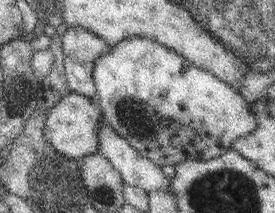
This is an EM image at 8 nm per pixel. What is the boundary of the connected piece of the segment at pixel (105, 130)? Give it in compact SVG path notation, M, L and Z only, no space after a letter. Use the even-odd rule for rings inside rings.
M102 122L97 130L97 152L104 155L120 173L126 185L136 185L146 190L171 190L171 181L162 169L149 158L142 156L123 136Z

